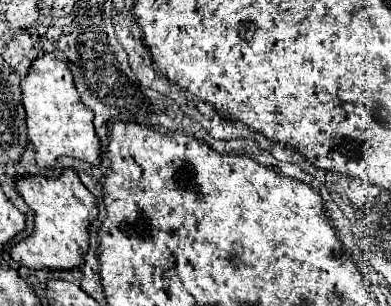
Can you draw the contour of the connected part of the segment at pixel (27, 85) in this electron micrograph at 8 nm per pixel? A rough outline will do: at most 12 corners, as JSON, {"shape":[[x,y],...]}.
{"shape":[[62,52],[30,64],[20,90],[36,164],[100,164],[92,110]]}

